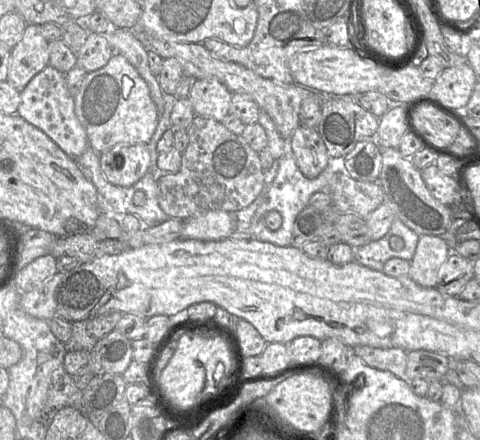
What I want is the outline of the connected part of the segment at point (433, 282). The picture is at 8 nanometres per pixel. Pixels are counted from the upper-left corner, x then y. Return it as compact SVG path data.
M419 236L408 276L421 287L435 288L439 281L439 270L449 254L450 247L442 237Z

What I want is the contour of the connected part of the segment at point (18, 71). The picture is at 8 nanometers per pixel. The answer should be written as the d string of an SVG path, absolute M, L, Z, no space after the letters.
M28 24L20 41L11 49L6 81L19 92L49 65L48 44L39 26Z

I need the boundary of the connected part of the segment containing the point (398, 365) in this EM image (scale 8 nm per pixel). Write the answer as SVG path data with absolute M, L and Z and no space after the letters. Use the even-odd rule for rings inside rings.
M358 346L352 349L368 366L388 371L401 379L406 378L407 352L400 348L373 348Z

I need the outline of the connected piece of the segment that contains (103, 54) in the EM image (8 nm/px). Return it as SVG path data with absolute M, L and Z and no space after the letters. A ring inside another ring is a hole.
M90 33L76 53L76 66L87 72L93 72L105 66L113 54L114 51L104 35Z

